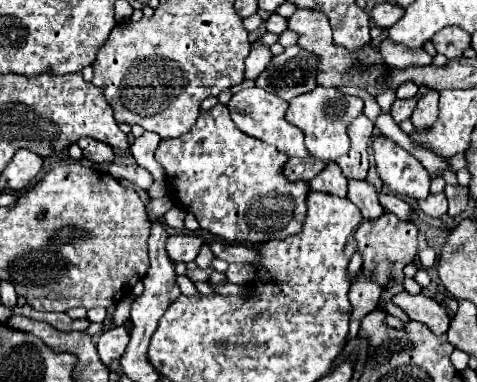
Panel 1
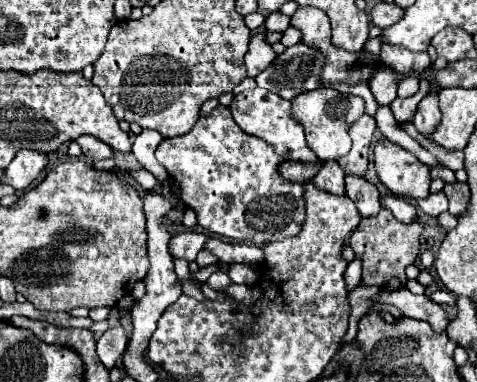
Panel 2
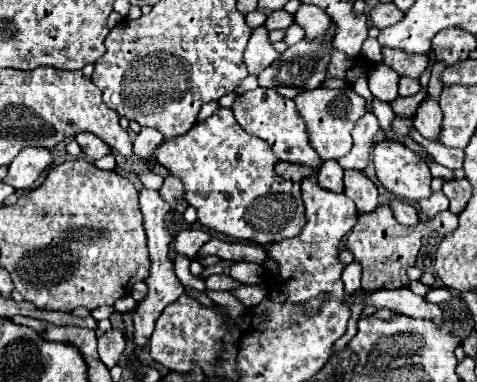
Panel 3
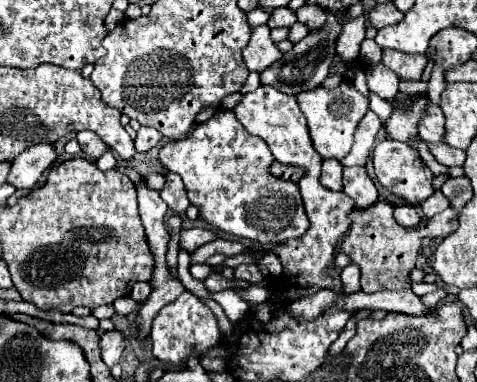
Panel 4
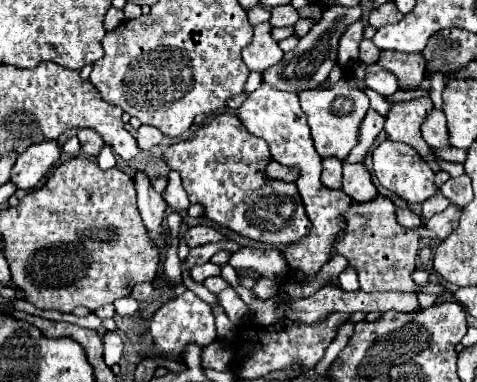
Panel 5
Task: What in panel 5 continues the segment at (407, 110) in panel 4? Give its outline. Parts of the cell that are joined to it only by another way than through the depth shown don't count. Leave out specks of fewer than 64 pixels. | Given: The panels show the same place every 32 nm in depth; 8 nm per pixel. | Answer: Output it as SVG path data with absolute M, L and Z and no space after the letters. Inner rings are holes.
M414 98L408 102L396 102L390 106L384 130L388 132L388 138L402 140L402 142L414 146L432 170L438 173L441 168L434 162L429 151L430 147L420 136L422 120L426 120L426 116L428 116L428 112L432 112L432 108L434 108L434 104L430 98Z

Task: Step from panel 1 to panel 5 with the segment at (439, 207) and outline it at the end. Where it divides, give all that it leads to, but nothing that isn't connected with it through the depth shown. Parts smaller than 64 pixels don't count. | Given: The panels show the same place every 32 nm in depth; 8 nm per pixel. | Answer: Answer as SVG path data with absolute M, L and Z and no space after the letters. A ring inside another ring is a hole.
M436 194L434 198L430 198L430 200L426 200L426 202L422 204L422 218L424 218L424 220L430 220L434 214L442 212L448 204L450 204L448 198L444 198L442 194Z

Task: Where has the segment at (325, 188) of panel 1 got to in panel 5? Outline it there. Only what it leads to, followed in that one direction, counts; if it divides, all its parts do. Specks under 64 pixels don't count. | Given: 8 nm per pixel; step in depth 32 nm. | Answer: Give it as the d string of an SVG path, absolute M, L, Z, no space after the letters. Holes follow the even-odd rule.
M336 158L322 160L322 184L328 188L342 188L342 162Z

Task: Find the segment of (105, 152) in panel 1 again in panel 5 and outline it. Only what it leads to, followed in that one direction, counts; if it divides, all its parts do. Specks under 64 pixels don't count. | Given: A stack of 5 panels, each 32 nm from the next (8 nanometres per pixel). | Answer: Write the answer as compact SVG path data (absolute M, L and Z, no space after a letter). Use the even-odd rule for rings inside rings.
M82 128L76 132L78 140L80 140L80 146L82 146L82 152L86 156L98 156L100 154L100 148L104 146L104 140L100 140L100 134L96 130L90 130L90 128Z

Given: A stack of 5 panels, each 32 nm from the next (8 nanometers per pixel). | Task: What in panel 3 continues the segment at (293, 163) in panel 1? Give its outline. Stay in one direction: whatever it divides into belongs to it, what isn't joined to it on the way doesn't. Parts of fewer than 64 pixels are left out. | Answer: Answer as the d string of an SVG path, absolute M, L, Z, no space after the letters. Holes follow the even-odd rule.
M276 162L274 172L284 178L284 180L292 180L292 182L300 182L302 178L306 178L312 170L306 166L298 166L298 164L288 164L288 162Z

